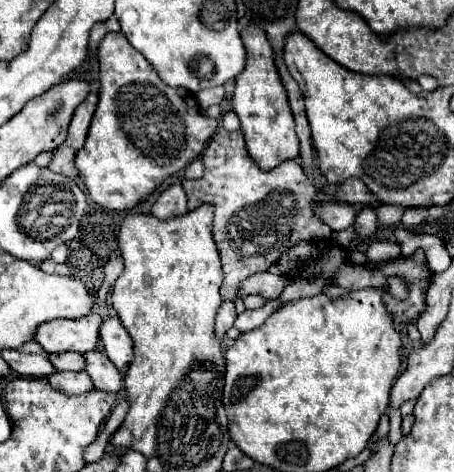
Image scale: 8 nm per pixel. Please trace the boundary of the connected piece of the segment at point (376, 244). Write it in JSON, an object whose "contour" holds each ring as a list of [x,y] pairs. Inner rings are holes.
{"contour":[[[373,241],[367,247],[367,261],[369,263],[385,263],[393,261],[399,257],[399,245],[397,243],[387,243],[387,241]]]}

